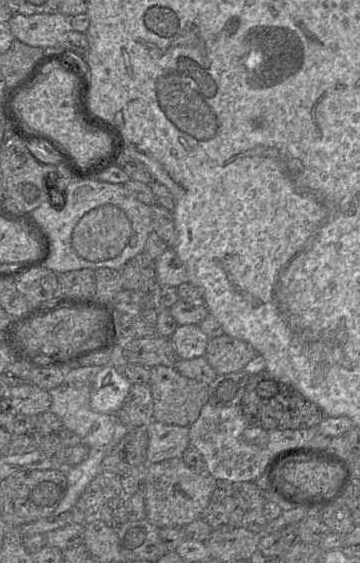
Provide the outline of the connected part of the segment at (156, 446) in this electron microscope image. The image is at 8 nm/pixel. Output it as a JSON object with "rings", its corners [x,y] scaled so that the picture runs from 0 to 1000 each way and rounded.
{"rings":[[[419,746],[408,753],[411,794],[406,824],[503,813],[528,794],[525,758],[453,753]]]}

